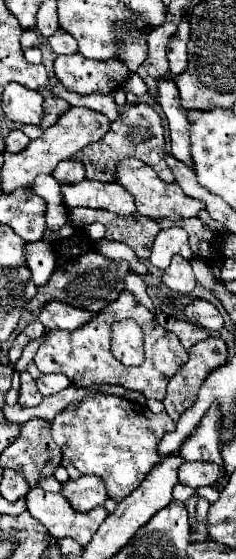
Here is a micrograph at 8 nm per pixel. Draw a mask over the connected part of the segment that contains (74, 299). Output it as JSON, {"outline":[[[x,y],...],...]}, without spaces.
{"outline":[[[98,251],[86,253],[86,257],[80,257],[78,261],[74,261],[74,265],[70,265],[70,269],[66,269],[66,273],[54,273],[52,281],[44,287],[38,287],[36,297],[28,303],[22,321],[20,321],[20,329],[32,321],[38,319],[38,311],[52,299],[56,301],[64,301],[72,307],[78,309],[86,309],[92,313],[100,313],[108,303],[112,303],[114,299],[118,299],[118,295],[124,291],[124,275],[130,271],[126,261],[112,261],[104,255],[100,255]]]}

